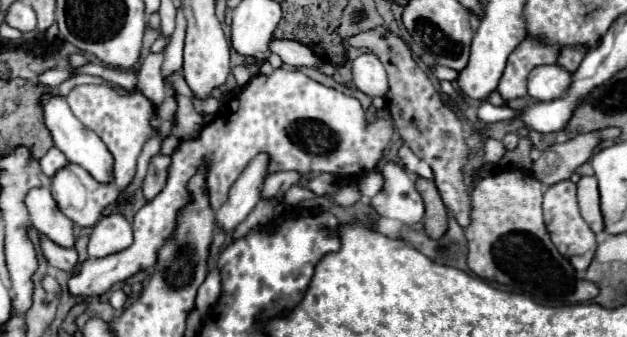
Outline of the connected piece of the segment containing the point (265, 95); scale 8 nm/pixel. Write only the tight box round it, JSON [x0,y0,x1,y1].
[68,66,394,296]

